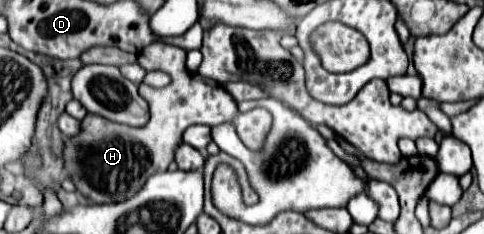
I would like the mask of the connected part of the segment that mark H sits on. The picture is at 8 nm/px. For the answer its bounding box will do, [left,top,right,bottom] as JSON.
[64,41,270,203]

